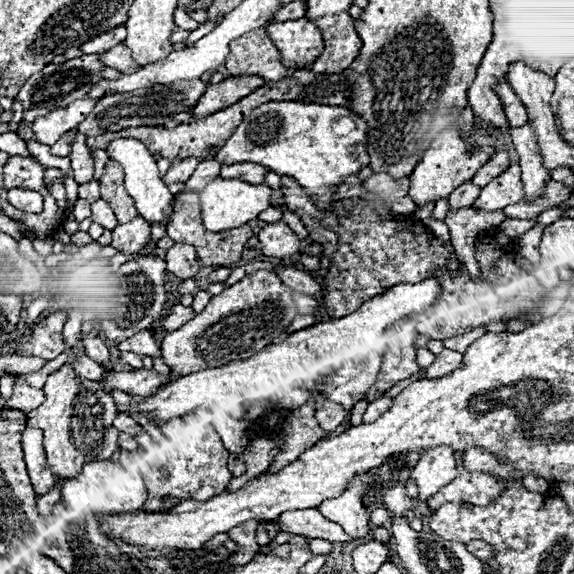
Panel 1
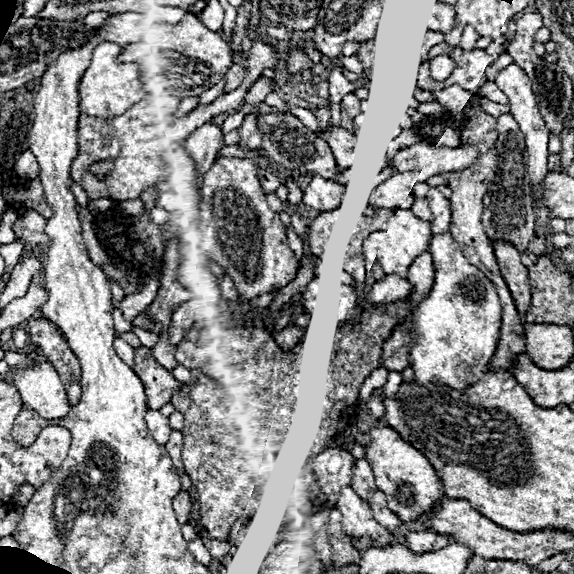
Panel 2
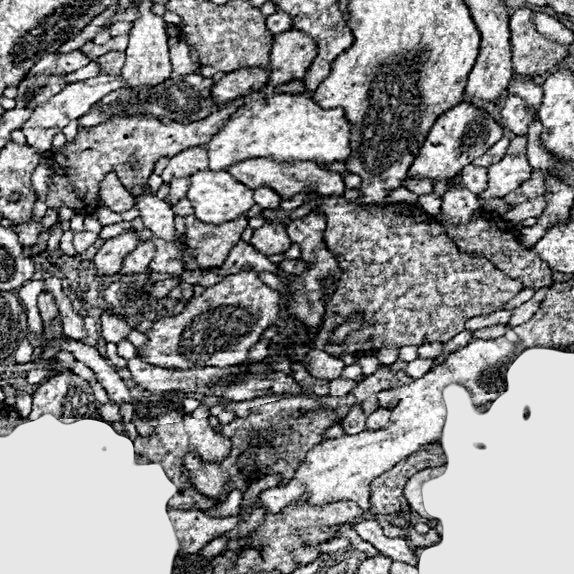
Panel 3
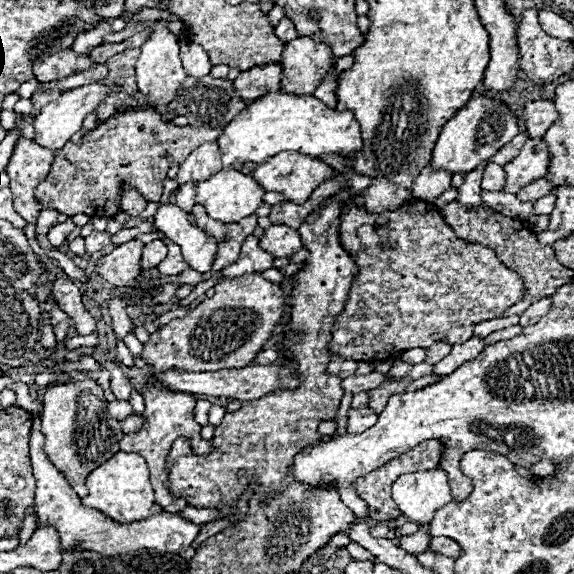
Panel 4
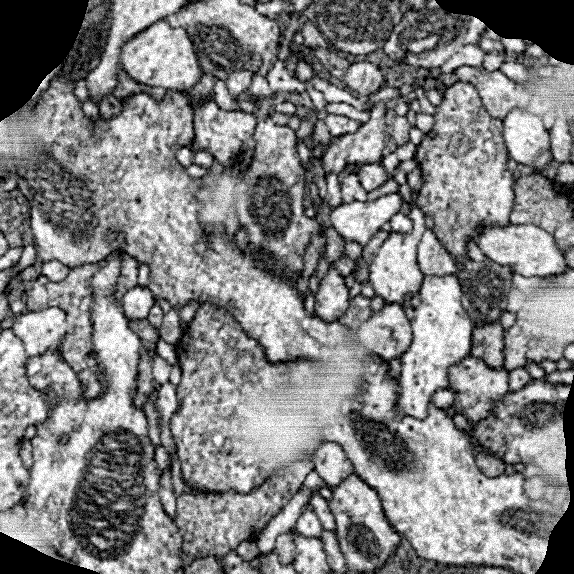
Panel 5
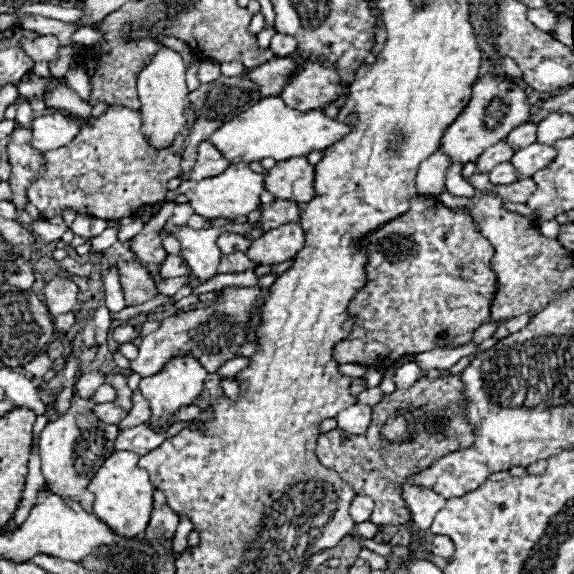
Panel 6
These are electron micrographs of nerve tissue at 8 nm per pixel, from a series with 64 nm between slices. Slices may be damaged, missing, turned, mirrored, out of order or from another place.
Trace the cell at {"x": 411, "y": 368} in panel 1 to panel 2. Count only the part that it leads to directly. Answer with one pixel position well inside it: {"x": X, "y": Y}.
{"x": 158, "y": 383}

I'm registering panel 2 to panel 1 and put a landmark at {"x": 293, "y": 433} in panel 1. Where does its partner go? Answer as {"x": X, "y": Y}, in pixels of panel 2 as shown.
{"x": 121, "y": 269}

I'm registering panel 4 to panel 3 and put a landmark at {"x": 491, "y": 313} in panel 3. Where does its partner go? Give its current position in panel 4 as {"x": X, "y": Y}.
{"x": 504, "y": 313}

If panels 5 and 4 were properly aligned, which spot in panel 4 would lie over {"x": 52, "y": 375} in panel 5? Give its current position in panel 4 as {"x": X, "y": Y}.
{"x": 457, "y": 471}

